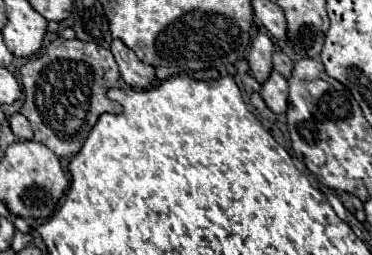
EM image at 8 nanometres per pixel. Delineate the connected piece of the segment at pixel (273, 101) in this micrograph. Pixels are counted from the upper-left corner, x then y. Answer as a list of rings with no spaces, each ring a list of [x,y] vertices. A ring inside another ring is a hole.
[[[274,70],[268,76],[268,80],[262,84],[260,96],[272,112],[284,114],[288,108],[288,80],[280,72]]]

